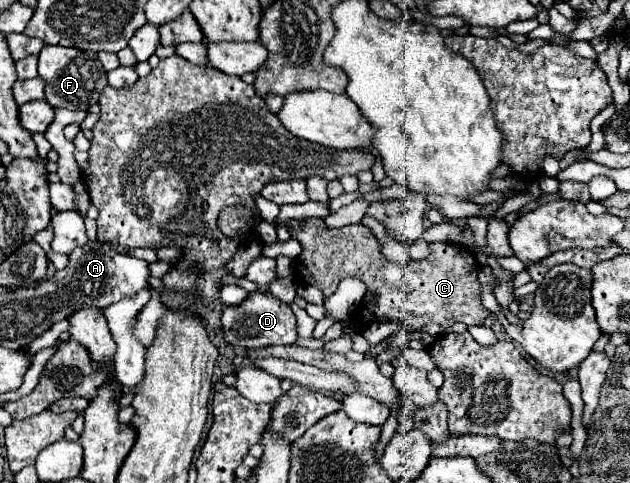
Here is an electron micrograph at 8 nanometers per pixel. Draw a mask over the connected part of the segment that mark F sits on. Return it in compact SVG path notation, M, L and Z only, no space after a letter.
M45 45L39 53L39 77L45 81L45 97L53 107L83 109L99 101L103 87L107 87L107 73L93 51L81 51L73 47Z

